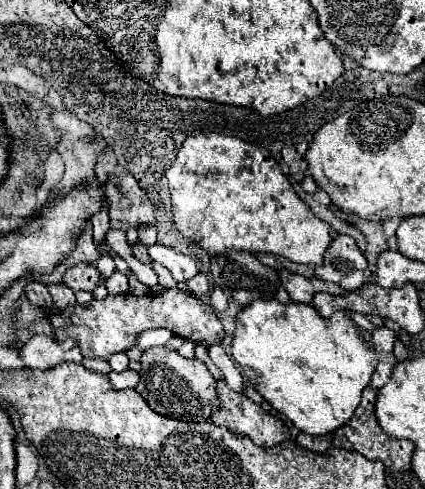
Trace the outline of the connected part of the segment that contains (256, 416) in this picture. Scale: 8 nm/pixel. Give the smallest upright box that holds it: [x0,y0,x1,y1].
[210,381,290,447]

